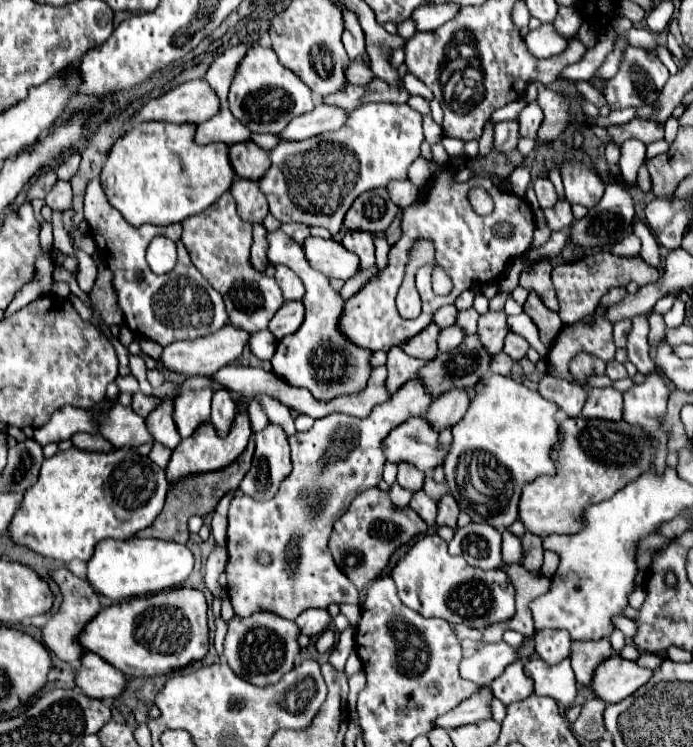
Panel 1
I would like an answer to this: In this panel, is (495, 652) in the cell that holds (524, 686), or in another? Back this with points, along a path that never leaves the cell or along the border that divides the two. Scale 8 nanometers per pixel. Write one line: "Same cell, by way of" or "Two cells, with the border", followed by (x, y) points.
Two cells, with the border (490, 686), (490, 683), (496, 677), (501, 676), (508, 665), (522, 659)

